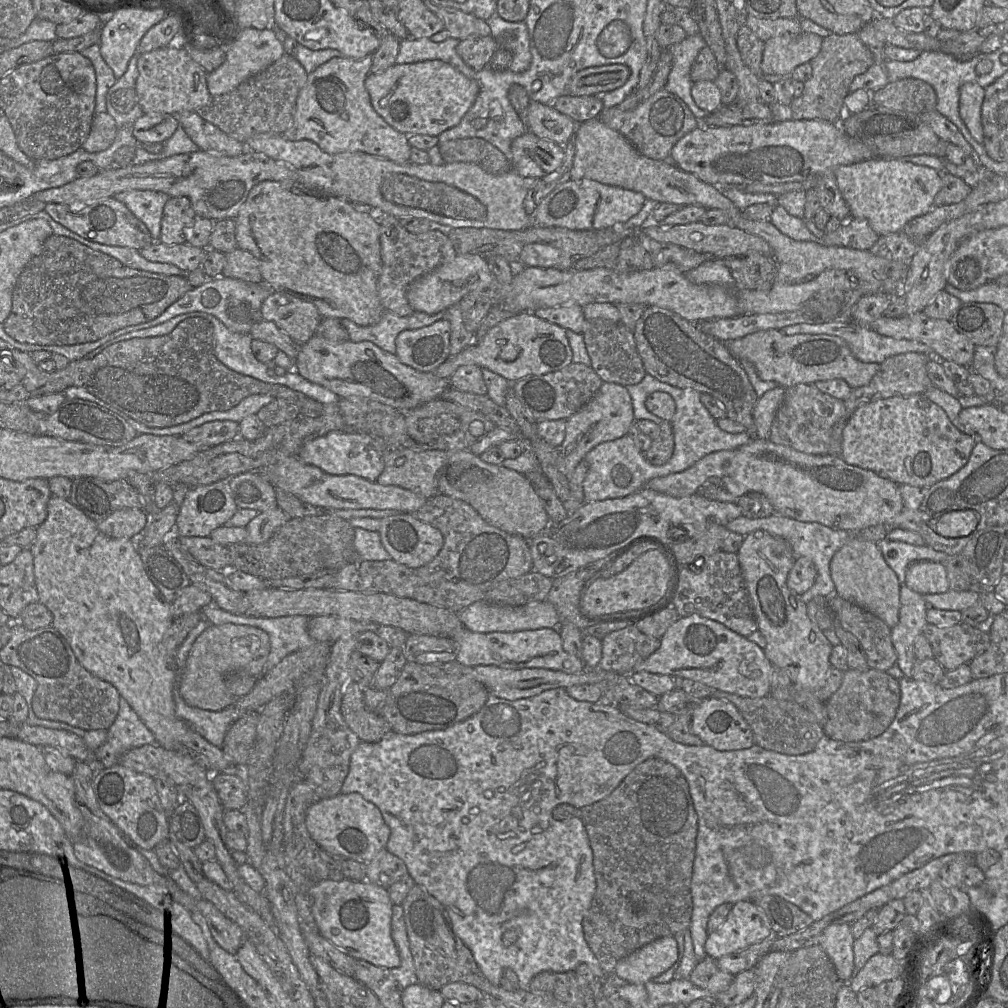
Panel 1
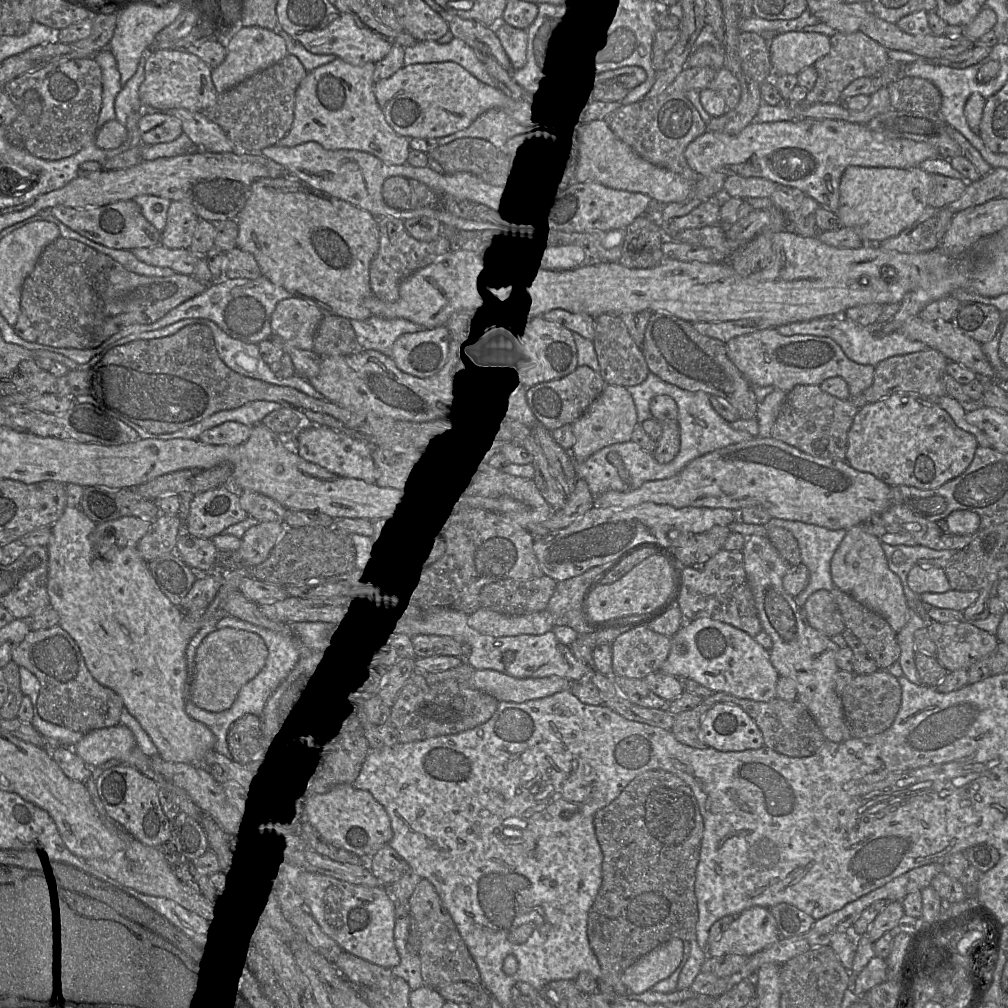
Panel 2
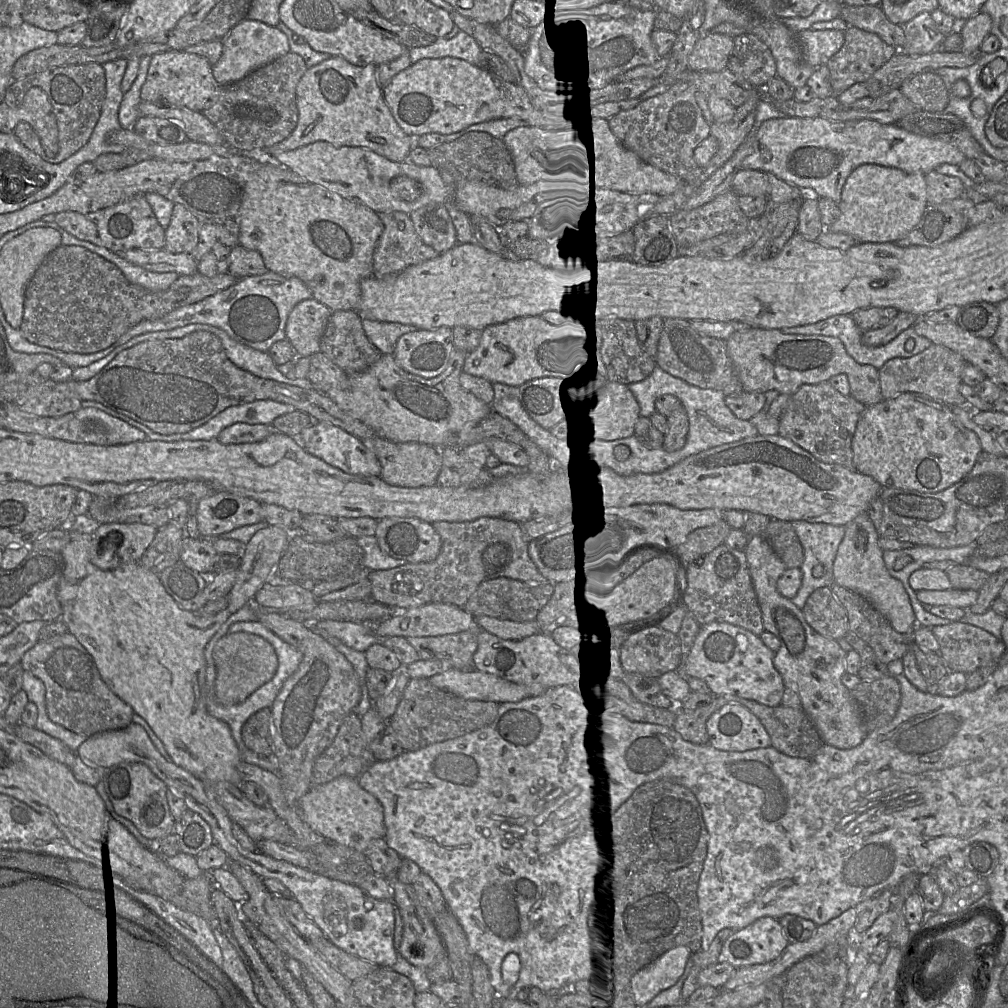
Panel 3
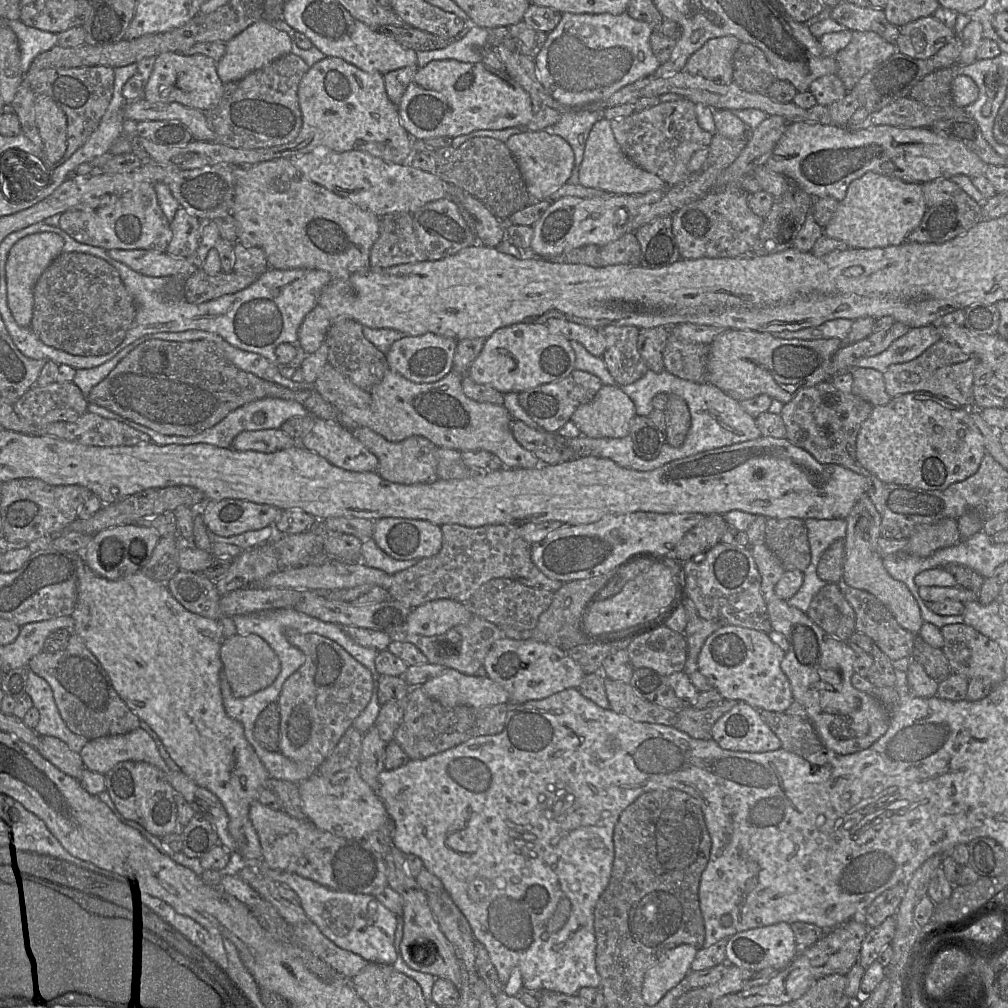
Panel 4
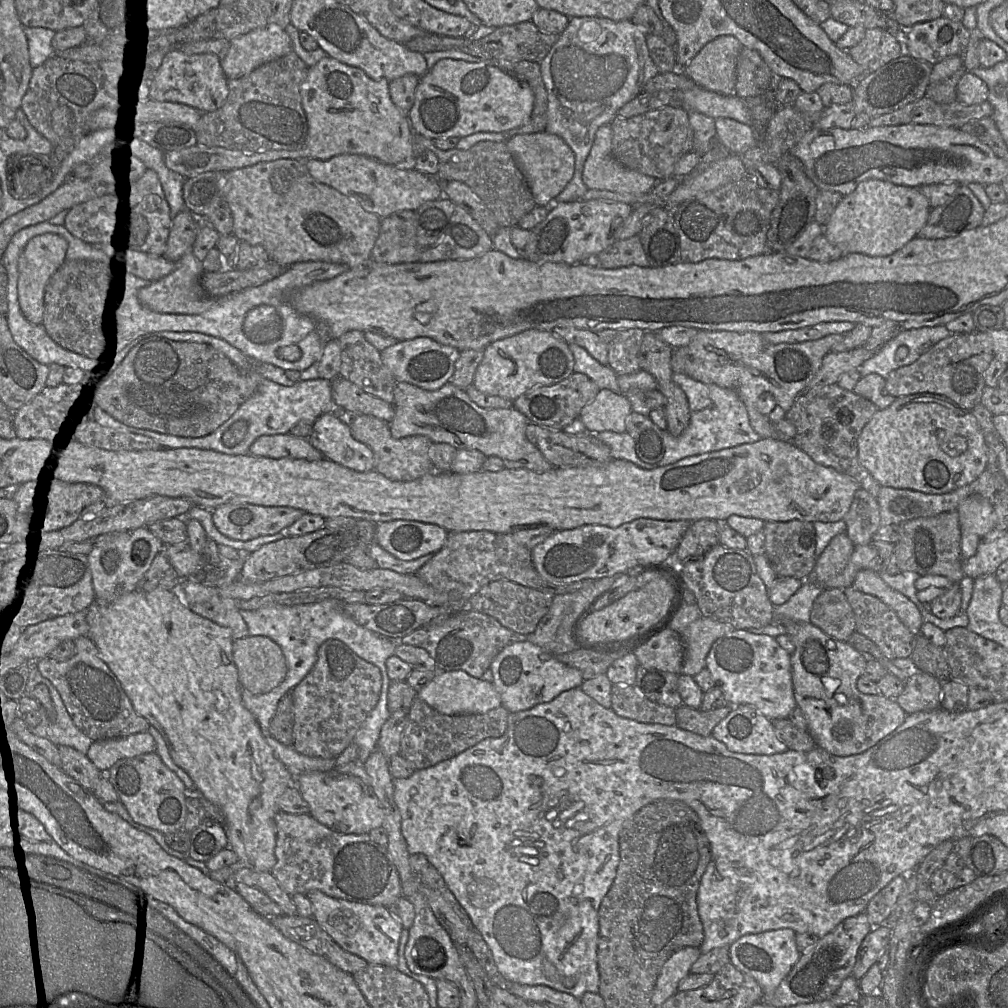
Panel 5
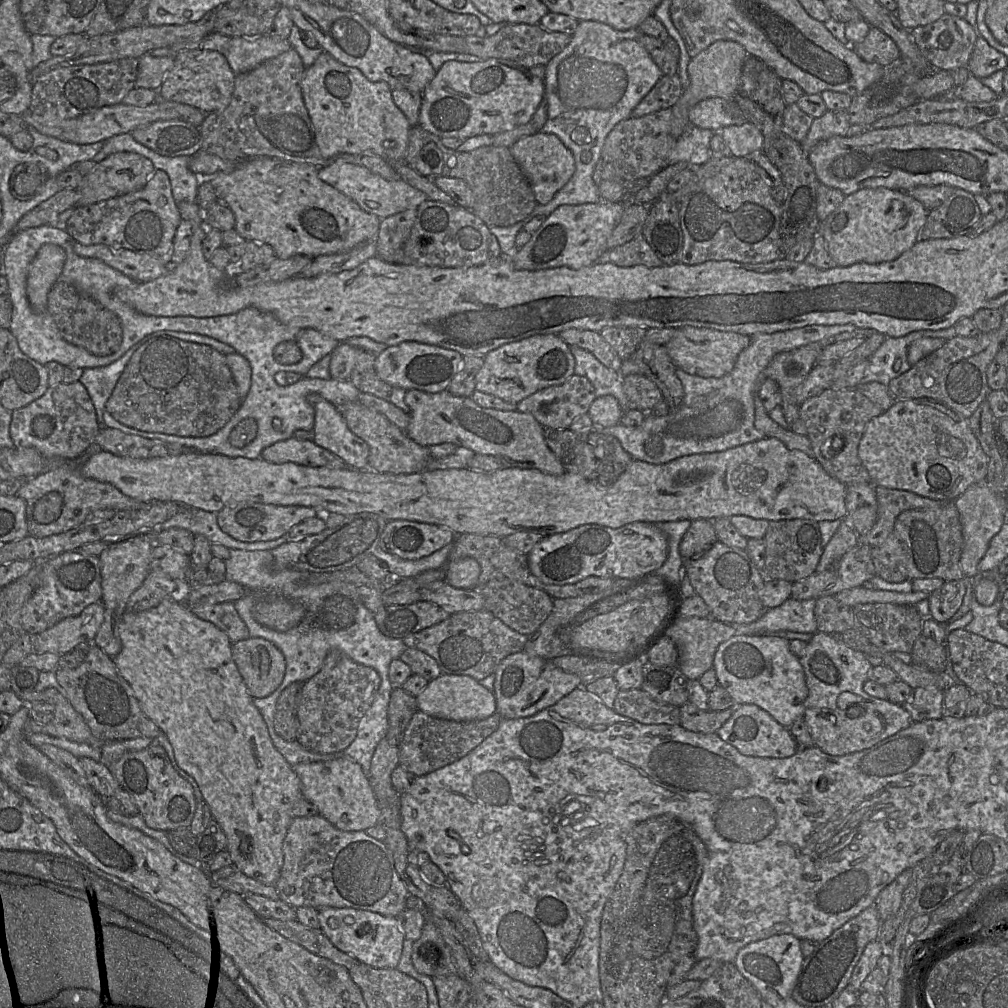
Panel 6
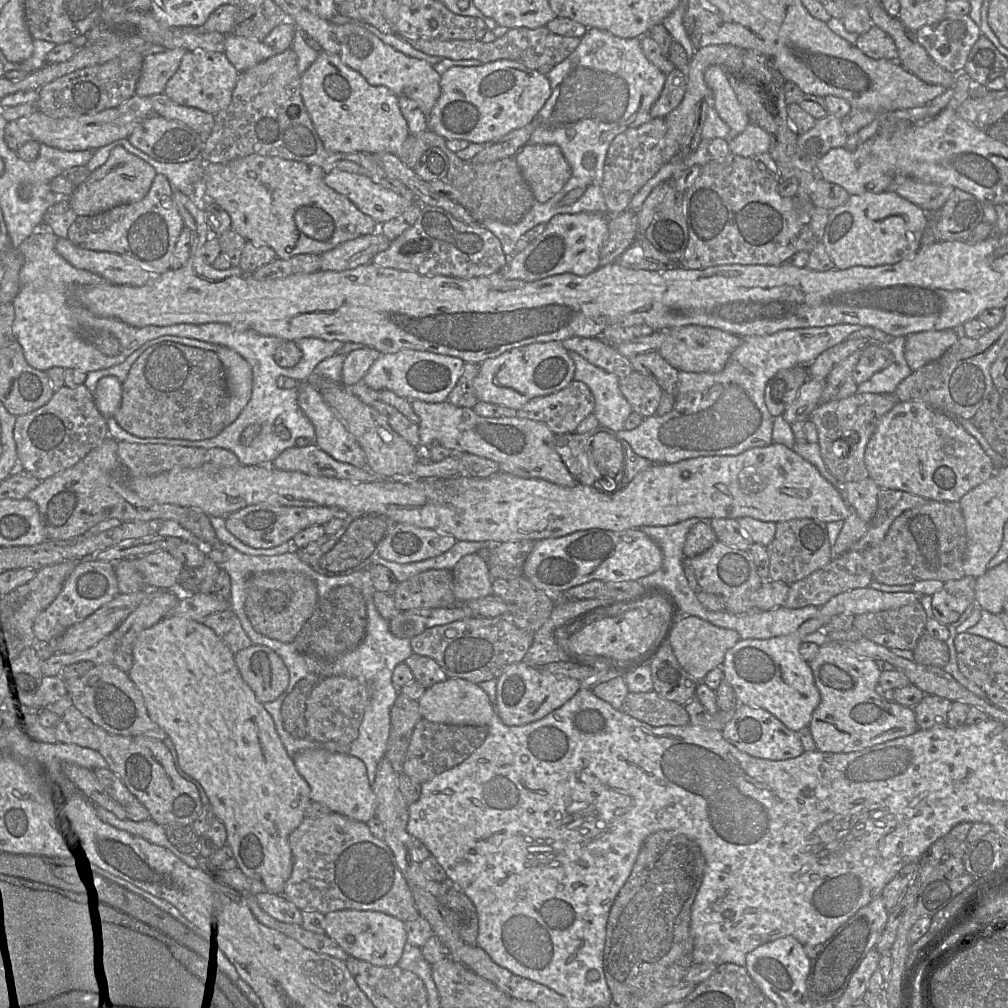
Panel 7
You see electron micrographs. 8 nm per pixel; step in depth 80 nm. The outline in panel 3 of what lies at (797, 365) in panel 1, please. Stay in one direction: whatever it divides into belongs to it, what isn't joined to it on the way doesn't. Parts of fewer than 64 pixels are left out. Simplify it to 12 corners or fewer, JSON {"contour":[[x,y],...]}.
{"contour":[[749,328],[725,343],[744,392],[791,396],[845,374],[865,406],[878,369],[838,338]]}

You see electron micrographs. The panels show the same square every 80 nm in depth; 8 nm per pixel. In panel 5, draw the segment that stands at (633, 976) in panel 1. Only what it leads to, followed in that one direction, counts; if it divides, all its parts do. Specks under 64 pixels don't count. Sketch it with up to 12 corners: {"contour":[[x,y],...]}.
{"contour":[[696,947],[674,952],[652,995],[658,1007],[678,991],[701,955]]}

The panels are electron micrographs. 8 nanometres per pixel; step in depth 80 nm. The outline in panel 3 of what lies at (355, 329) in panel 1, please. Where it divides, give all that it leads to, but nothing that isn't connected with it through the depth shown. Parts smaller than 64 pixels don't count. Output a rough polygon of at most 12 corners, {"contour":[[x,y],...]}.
{"contour":[[363,318],[364,333],[392,355],[398,339],[415,326]]}

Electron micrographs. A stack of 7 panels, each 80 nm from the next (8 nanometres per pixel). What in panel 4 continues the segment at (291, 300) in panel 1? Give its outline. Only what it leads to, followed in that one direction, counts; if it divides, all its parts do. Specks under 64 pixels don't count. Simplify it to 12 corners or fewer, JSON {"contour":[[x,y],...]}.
{"contour":[[316,305],[298,330],[298,344],[307,354],[325,341],[332,323]]}

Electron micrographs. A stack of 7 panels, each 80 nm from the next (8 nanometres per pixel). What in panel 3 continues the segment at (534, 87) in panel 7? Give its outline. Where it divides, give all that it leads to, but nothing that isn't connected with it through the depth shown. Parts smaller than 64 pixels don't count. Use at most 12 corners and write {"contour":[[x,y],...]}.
{"contour":[[458,58],[382,89],[411,137],[499,118],[556,134],[523,88]]}

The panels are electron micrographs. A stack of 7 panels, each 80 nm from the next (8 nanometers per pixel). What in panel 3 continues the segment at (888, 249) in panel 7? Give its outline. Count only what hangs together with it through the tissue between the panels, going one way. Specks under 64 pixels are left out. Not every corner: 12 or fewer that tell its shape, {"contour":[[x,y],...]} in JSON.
{"contour":[[863,164],[825,230],[896,242],[927,206],[926,174]]}

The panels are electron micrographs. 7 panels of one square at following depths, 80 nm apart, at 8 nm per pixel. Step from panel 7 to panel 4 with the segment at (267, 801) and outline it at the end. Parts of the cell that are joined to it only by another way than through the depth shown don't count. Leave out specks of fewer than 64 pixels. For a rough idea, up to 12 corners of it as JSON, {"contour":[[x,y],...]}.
{"contour":[[87,565],[73,632],[243,865],[271,777],[220,687],[219,621]]}

